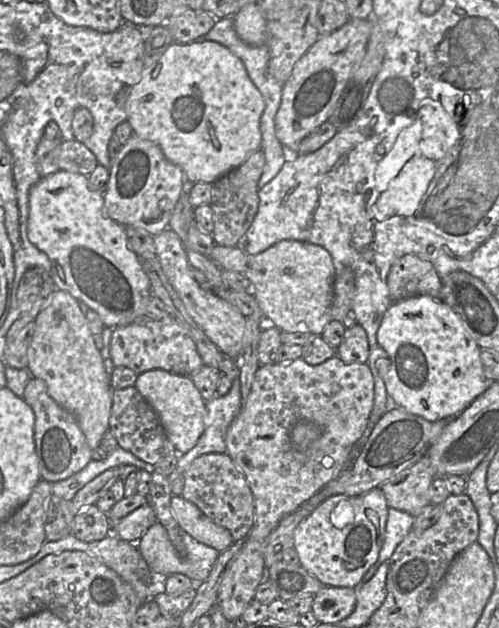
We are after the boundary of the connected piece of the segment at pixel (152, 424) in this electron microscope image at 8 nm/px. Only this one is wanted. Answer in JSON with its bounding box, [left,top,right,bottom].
[109,386,176,465]

